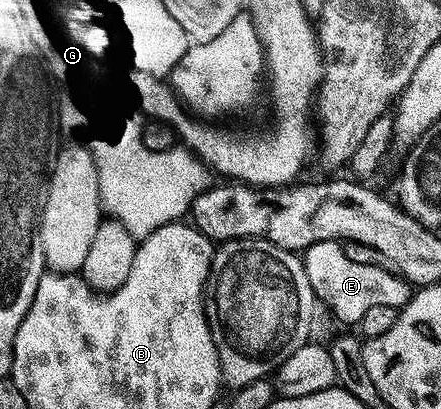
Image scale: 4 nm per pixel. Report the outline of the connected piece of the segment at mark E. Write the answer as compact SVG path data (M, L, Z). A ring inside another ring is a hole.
M337 240L320 242L311 244L311 248L303 252L307 280L318 303L329 302L339 321L353 324L360 324L363 312L370 308L395 308L400 311L401 307L408 304L415 290L400 274L385 264L376 266L373 262L356 262L341 246L344 245Z

